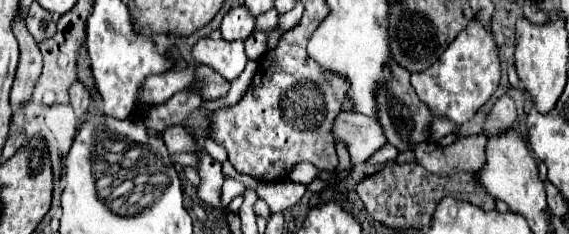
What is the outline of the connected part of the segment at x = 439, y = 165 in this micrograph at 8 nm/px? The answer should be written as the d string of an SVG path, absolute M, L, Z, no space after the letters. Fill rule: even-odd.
M471 135L455 141L449 147L437 147L433 141L419 143L413 153L415 161L423 165L427 171L435 173L455 173L455 171L473 171L477 173L485 165L485 135Z

